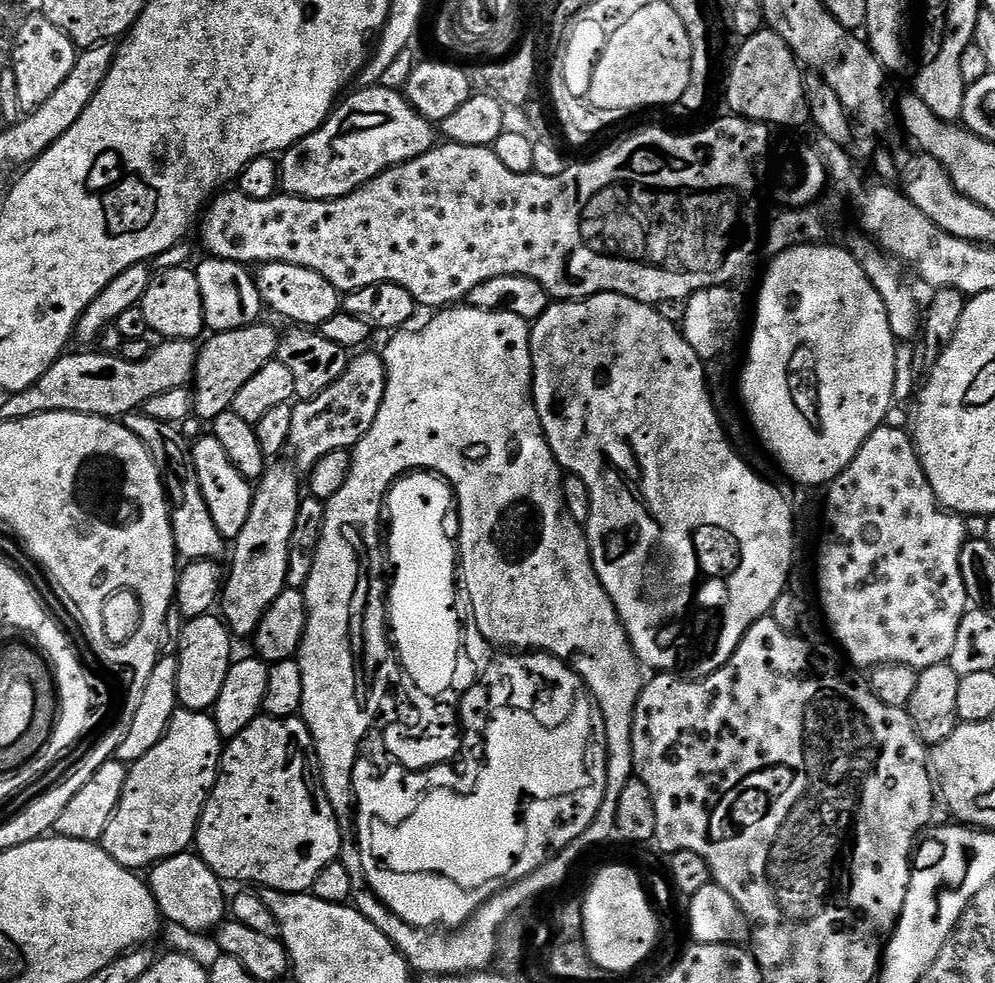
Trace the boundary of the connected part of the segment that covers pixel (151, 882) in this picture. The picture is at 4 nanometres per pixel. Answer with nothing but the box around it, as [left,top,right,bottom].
[146,854,225,932]

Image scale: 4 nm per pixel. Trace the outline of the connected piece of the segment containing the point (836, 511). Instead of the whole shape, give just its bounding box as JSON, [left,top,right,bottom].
[816,426,970,670]

